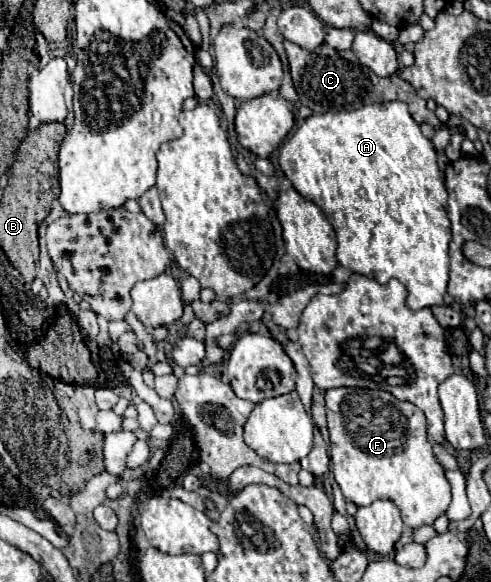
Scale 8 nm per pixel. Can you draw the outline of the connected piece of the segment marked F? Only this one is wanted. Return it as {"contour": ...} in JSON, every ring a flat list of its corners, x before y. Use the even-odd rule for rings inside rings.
{"contour":[[338,387,326,391,326,409,334,477,348,501,360,507,370,505,376,499,388,499,402,511,404,525,412,529,432,525,448,509,452,499,450,481,444,475,444,467,436,459,434,445,428,441,426,417,416,405,398,401,394,395,382,389,370,389,370,393,364,393,360,387]]}

